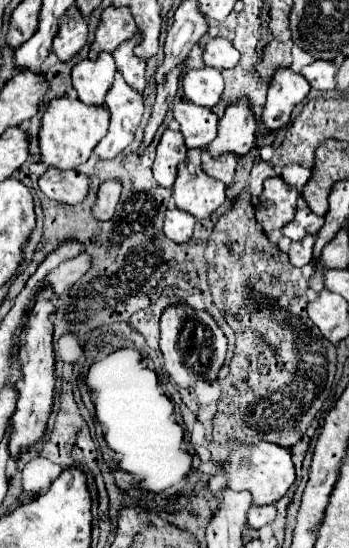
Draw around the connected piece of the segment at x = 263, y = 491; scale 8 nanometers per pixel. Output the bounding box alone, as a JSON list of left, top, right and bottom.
[202,437,296,529]

